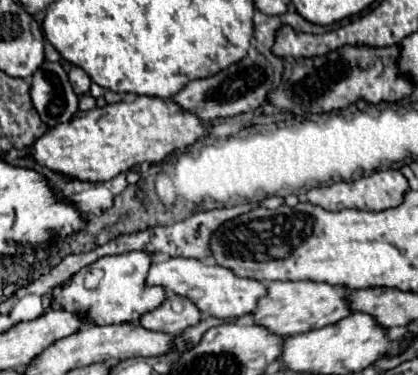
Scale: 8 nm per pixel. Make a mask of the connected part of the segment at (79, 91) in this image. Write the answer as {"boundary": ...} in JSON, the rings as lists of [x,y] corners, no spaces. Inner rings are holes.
{"boundary":[[[73,66],[73,68],[71,68],[71,72],[69,72],[69,80],[71,80],[71,86],[73,86],[73,90],[75,90],[75,94],[77,94],[77,96],[83,96],[83,94],[87,94],[87,92],[89,92],[91,80],[89,80],[89,76],[87,76],[81,68]]]}

